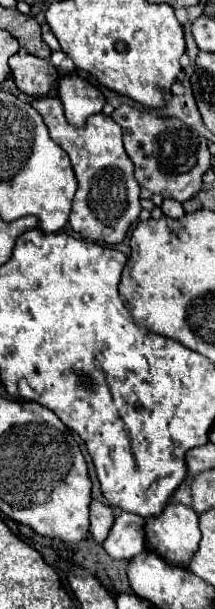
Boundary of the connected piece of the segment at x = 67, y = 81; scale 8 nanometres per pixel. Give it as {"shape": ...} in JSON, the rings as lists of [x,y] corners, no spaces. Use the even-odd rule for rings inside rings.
{"shape":[[[71,73],[59,79],[57,83],[57,97],[63,103],[65,117],[71,125],[83,127],[85,121],[99,113],[105,105],[105,97],[101,91],[87,81],[83,81],[79,75]]]}

